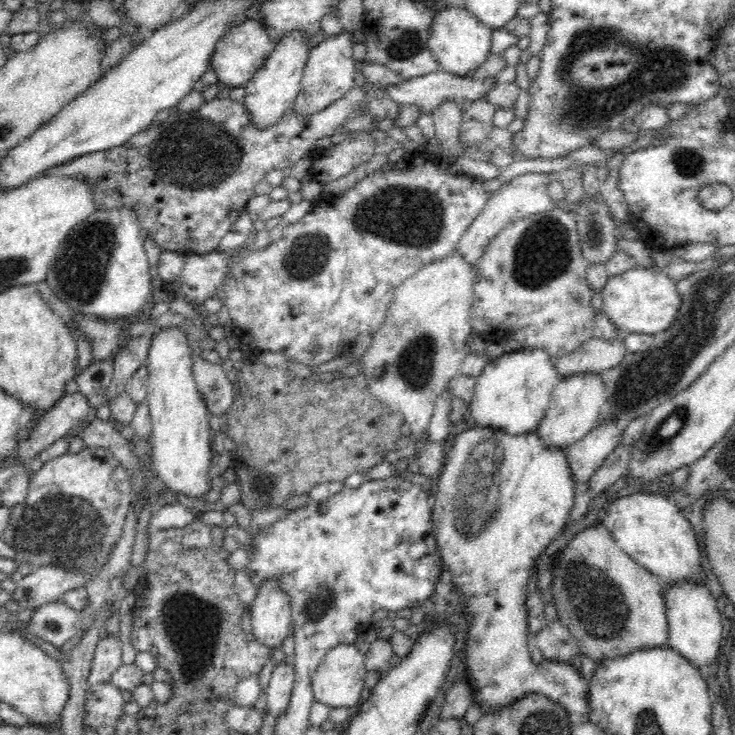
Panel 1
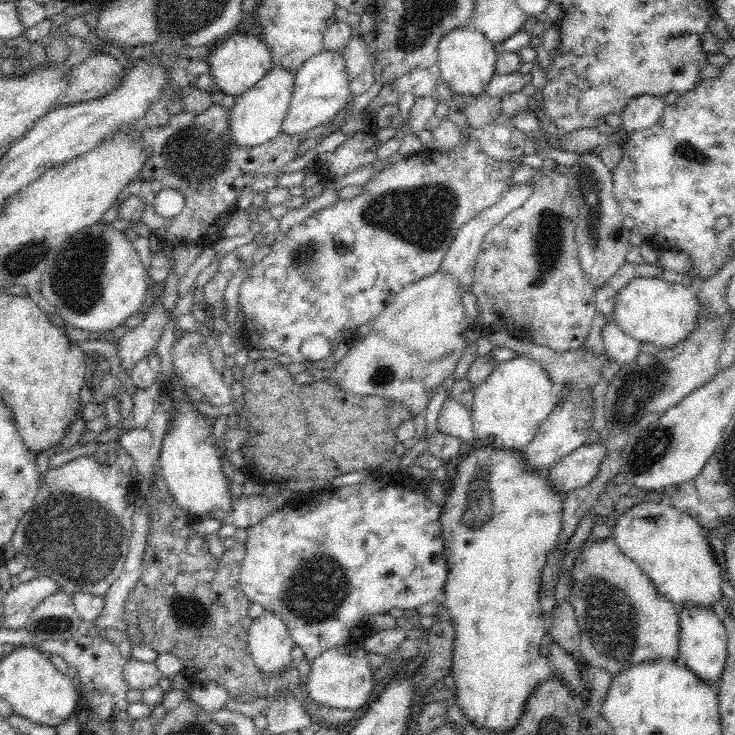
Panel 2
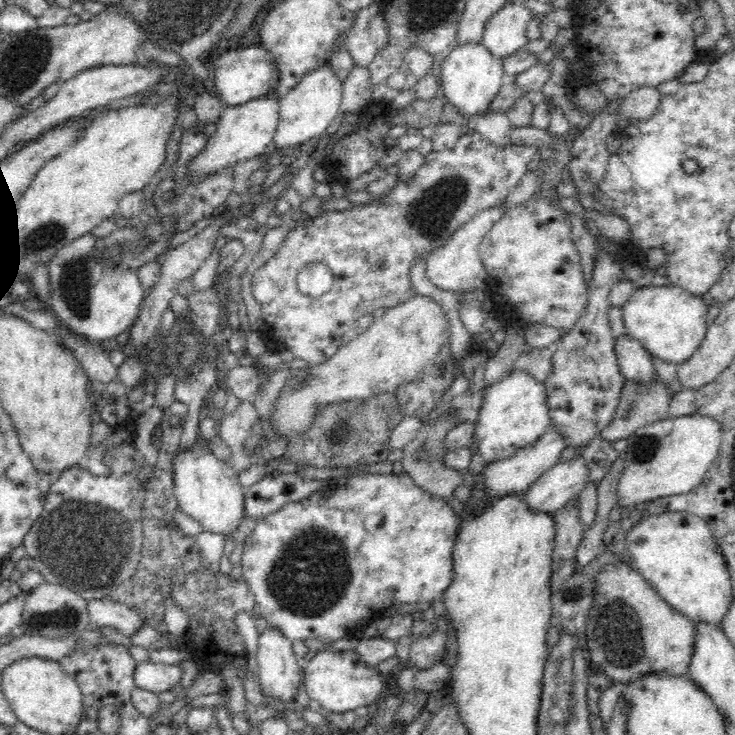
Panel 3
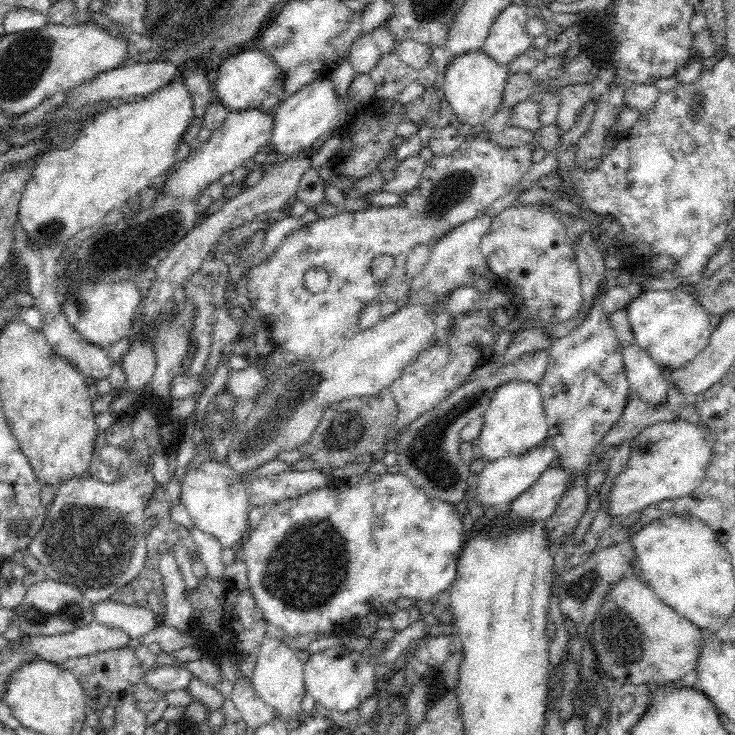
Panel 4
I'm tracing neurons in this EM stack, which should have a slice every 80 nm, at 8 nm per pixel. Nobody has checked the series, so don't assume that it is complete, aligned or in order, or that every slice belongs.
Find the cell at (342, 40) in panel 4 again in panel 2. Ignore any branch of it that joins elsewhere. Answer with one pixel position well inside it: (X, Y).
(295, 21)

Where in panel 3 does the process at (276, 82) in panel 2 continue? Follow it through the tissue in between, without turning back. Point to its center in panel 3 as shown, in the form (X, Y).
(244, 131)

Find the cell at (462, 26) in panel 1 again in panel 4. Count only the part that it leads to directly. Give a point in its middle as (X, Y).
(474, 83)

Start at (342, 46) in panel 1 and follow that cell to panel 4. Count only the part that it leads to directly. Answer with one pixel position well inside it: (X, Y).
(302, 117)

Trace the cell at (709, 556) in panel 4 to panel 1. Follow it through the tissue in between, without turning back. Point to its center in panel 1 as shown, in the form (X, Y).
(649, 527)

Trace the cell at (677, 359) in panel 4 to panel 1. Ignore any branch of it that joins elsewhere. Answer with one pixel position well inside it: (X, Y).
(642, 300)

